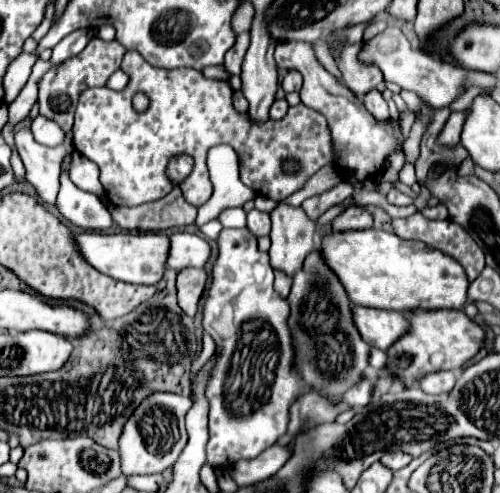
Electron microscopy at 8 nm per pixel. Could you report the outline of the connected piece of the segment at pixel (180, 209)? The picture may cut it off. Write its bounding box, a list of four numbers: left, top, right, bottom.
[110,186,196,232]

